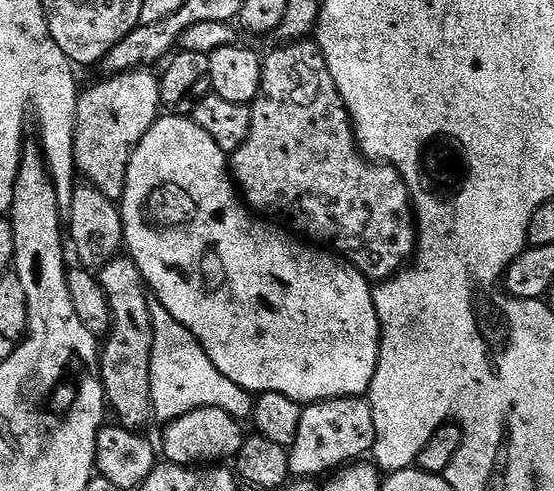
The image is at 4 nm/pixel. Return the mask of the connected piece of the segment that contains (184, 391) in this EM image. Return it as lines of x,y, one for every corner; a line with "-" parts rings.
159,301
151,302
151,318
153,319
153,359
151,360
151,411
156,422
170,423
181,415
198,409
220,409
229,415
243,419
249,413
249,395
233,379
225,379
217,367
213,367
213,359
205,355
201,343
190,333
184,325
177,323
169,311

